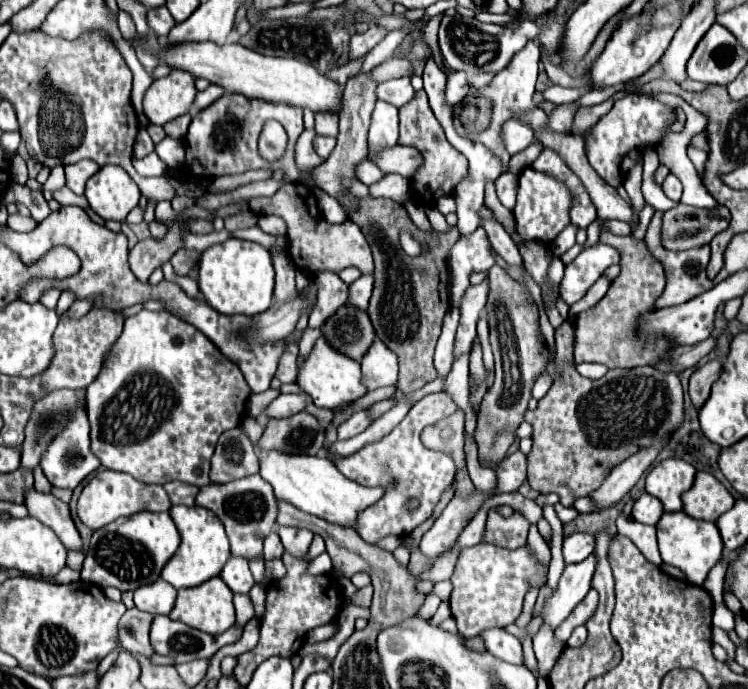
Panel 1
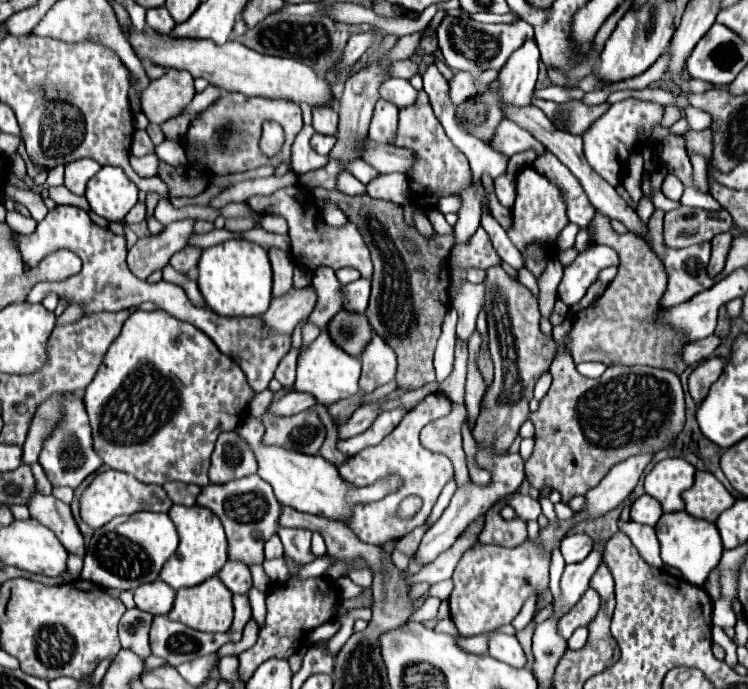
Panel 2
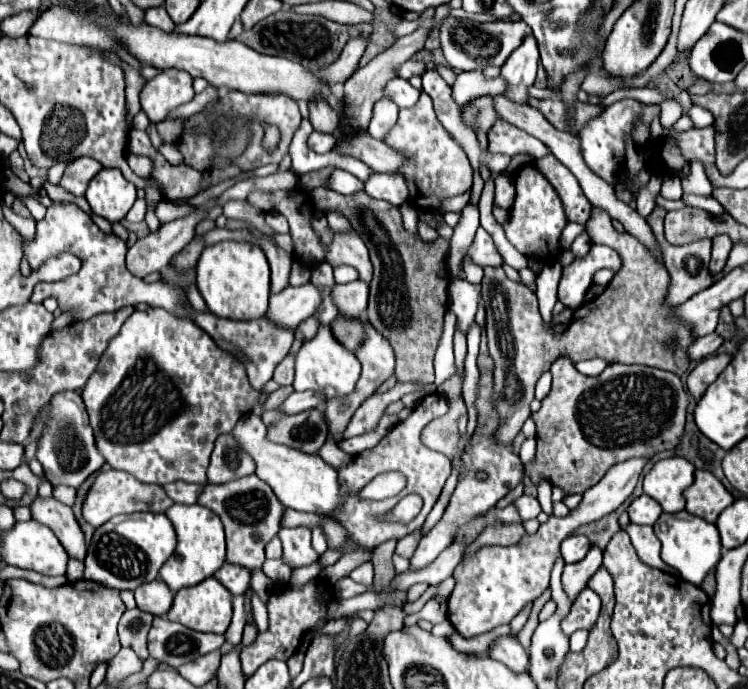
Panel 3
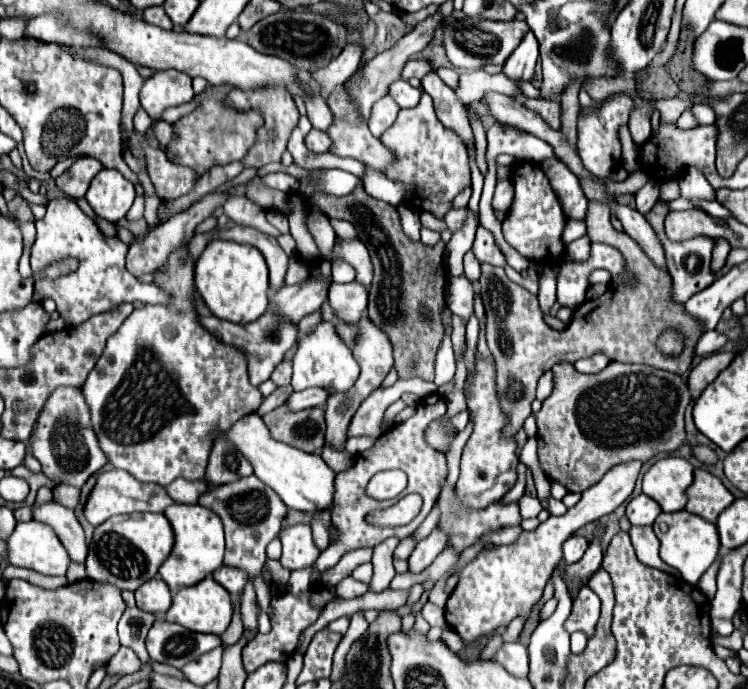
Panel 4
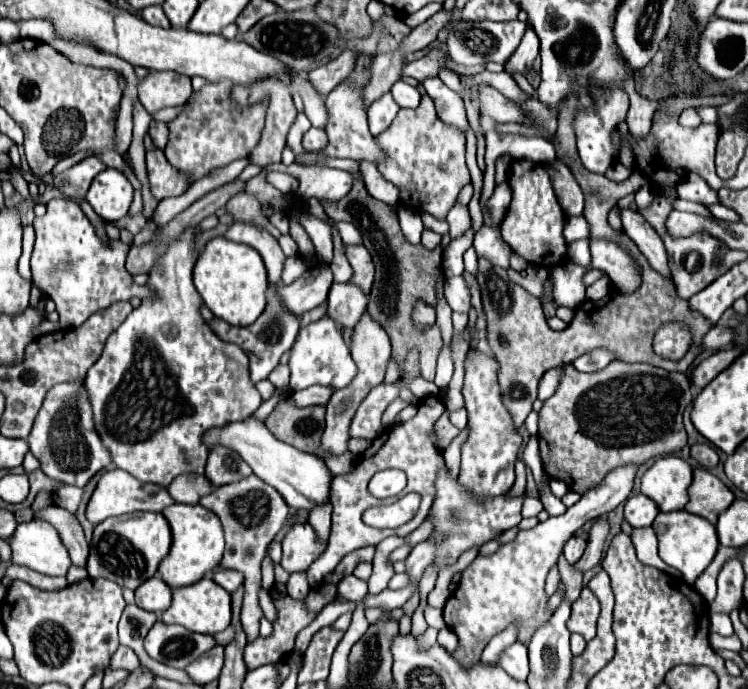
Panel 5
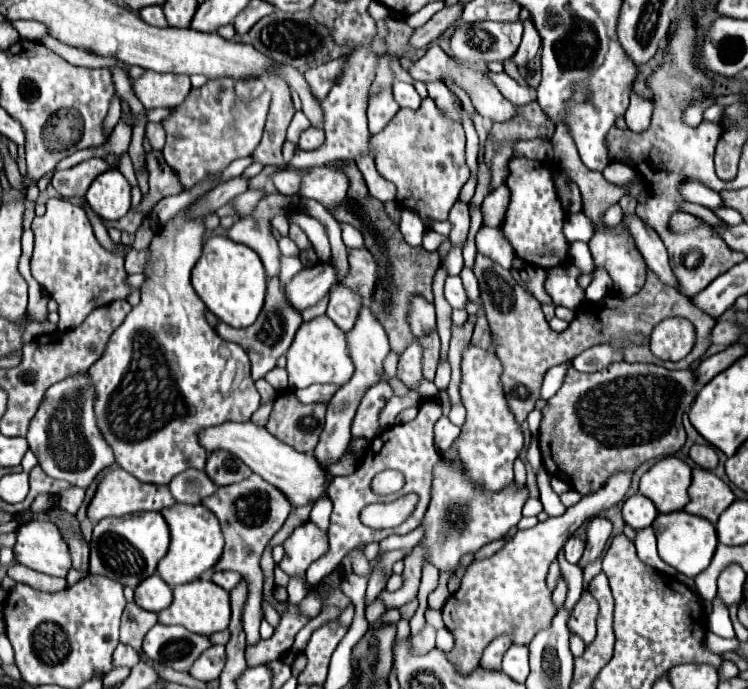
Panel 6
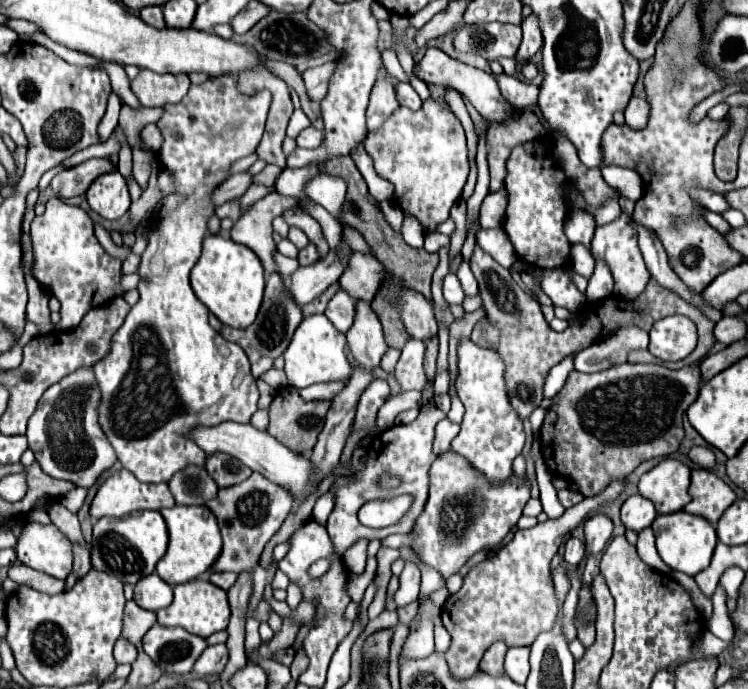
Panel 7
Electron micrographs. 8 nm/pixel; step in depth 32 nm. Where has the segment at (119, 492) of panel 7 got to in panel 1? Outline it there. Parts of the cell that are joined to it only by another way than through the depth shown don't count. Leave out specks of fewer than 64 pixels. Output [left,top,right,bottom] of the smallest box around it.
[78,470,170,530]

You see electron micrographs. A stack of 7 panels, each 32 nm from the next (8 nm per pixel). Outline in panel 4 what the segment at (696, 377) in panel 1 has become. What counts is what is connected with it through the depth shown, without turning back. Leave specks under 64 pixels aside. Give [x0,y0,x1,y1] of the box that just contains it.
[688,352,732,398]

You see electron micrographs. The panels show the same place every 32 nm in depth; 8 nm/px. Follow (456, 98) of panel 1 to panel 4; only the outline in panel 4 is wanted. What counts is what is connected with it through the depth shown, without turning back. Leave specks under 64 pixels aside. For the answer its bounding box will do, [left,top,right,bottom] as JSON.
[454,70,516,104]

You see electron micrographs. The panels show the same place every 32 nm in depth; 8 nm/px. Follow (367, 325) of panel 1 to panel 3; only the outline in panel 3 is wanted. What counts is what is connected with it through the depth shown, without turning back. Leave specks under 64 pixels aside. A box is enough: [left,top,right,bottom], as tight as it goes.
[330,314,364,352]

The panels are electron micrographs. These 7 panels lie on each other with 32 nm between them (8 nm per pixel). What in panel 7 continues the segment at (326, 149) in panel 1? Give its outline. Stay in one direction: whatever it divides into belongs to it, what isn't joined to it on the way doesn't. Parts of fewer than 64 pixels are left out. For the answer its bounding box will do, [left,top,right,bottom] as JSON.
[296,126,324,148]

